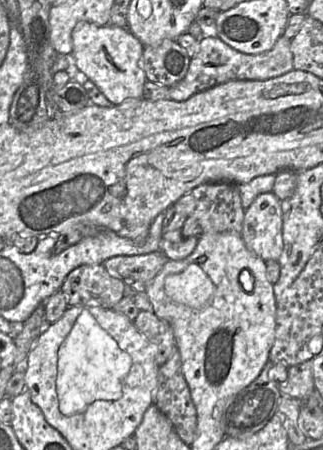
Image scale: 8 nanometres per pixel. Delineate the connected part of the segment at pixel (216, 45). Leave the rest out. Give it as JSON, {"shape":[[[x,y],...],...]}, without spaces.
{"shape":[[[203,35],[199,38],[198,52],[191,57],[190,66],[184,79],[169,87],[169,98],[185,101],[192,95],[231,80],[267,80],[284,75],[294,69],[291,39],[281,36],[267,52],[246,54],[239,52],[217,36]]]}

